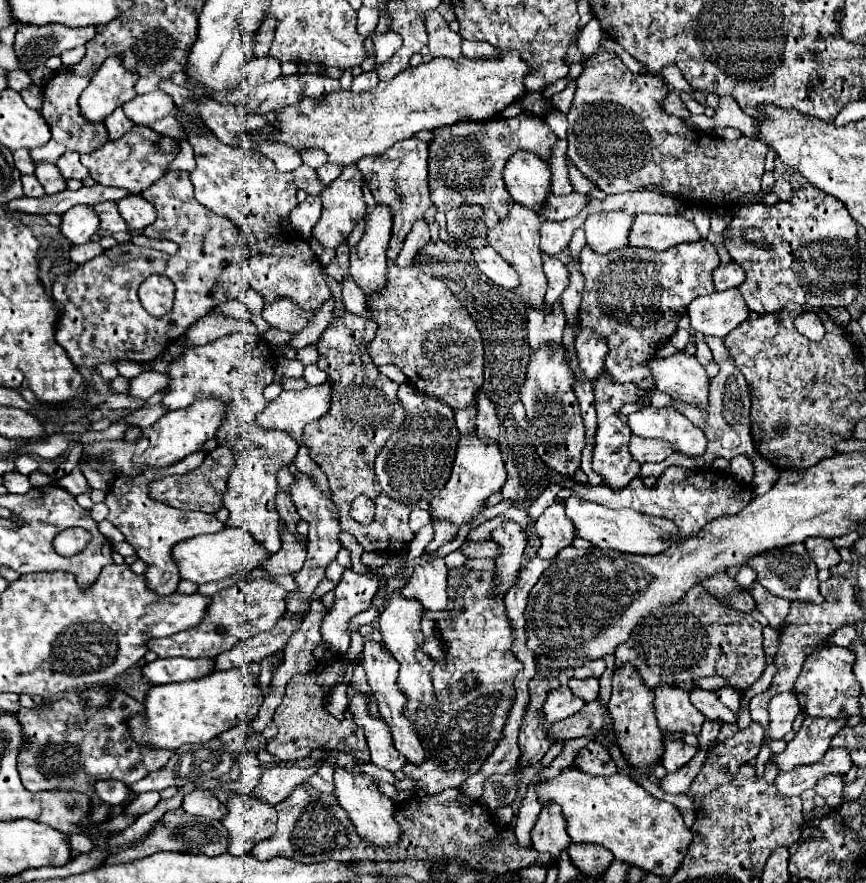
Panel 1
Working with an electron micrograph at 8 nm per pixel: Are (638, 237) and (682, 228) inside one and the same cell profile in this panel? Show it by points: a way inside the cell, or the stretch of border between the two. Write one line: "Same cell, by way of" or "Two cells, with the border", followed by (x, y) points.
Same cell, by way of (662, 232)

